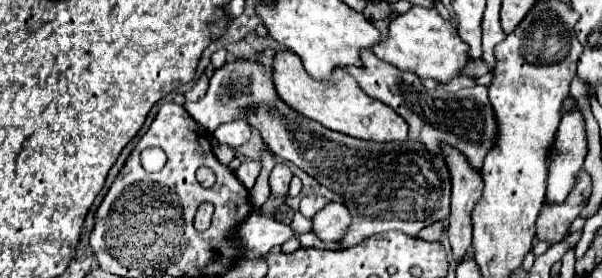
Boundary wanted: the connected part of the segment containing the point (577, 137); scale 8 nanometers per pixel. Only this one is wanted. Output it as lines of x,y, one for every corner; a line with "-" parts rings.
576,105
568,115
562,117
554,151
548,165
548,191
546,201
560,203
574,187
576,173
582,169
586,157
586,133
584,117

